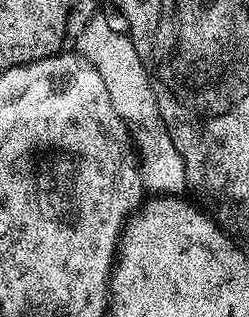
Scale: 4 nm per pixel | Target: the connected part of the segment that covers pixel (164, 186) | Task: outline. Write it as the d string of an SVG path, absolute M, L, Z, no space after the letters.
M96 17L83 29L79 45L79 54L96 69L99 77L103 77L111 105L129 129L139 156L142 188L146 192L160 193L165 197L176 196L181 190L184 192L187 187L185 162L183 157L179 157L179 149L175 149L167 133L167 125L157 108L153 81L146 73L143 61L139 61L139 53L135 53L135 45L129 40L128 34L124 30L116 31L107 20Z

